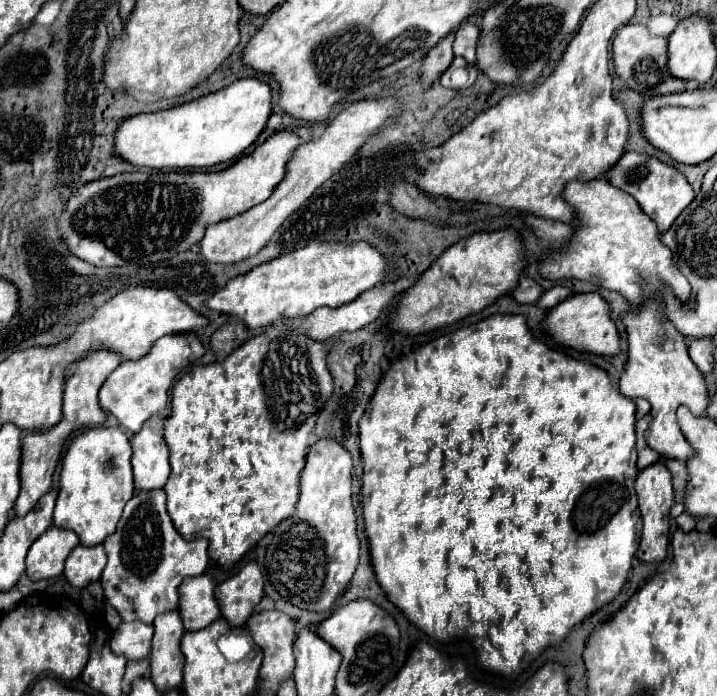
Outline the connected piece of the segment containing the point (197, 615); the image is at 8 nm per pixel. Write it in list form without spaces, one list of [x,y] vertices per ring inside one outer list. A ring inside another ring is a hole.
[[[199,575],[199,577],[191,577],[187,581],[183,581],[183,585],[179,585],[179,615],[183,617],[183,627],[185,631],[199,631],[207,625],[211,625],[211,621],[219,619],[219,605],[215,601],[215,581],[209,575]]]

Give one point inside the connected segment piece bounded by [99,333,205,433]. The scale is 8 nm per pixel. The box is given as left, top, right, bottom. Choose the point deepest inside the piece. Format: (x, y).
(136, 390)

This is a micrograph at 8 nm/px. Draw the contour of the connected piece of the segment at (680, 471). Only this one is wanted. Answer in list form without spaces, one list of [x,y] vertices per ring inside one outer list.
[[[661,459],[667,469],[671,471],[673,475],[673,487],[677,493],[685,493],[685,487],[687,487],[687,469],[685,469],[685,463],[683,461],[667,461],[667,459]]]

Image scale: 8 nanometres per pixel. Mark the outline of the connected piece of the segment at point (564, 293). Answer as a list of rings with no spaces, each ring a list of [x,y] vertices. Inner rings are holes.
[[[557,285],[557,287],[549,289],[549,291],[545,291],[545,293],[539,297],[537,305],[539,305],[539,307],[543,307],[543,309],[551,309],[553,305],[561,303],[561,301],[563,301],[563,299],[567,299],[569,295],[571,295],[571,289],[563,287],[563,285]]]

